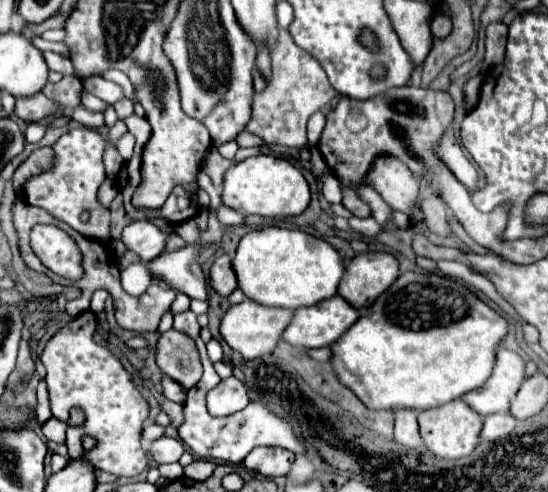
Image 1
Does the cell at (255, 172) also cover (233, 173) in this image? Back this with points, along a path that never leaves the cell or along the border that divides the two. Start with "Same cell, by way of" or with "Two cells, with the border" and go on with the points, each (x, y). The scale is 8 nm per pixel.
Same cell, by way of (237, 176)

